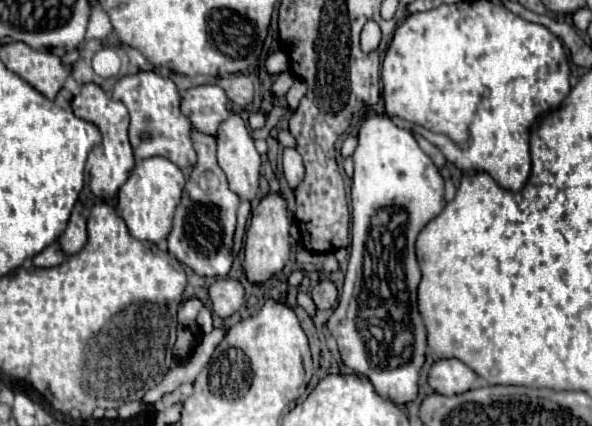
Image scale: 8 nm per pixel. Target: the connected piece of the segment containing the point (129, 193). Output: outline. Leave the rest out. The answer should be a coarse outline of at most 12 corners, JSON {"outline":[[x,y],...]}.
{"outline":[[164,157],[136,161],[118,191],[132,237],[172,231],[184,173]]}

